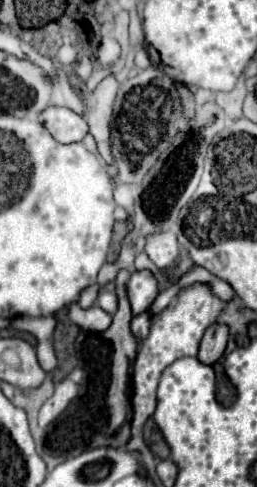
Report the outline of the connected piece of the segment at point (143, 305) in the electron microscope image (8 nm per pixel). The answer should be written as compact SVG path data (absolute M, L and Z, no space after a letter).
M133 269L127 281L127 299L131 303L133 315L145 313L153 305L157 295L159 295L159 283L155 275L147 269L141 269L141 271Z

